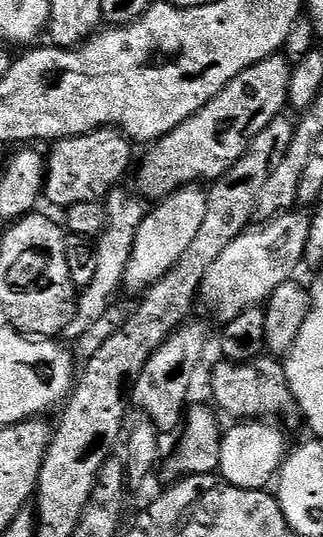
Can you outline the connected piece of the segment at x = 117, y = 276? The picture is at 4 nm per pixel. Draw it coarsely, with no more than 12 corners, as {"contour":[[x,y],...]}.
{"contour":[[131,189],[112,190],[96,242],[98,269],[63,333],[81,338],[124,286],[146,213]]}

